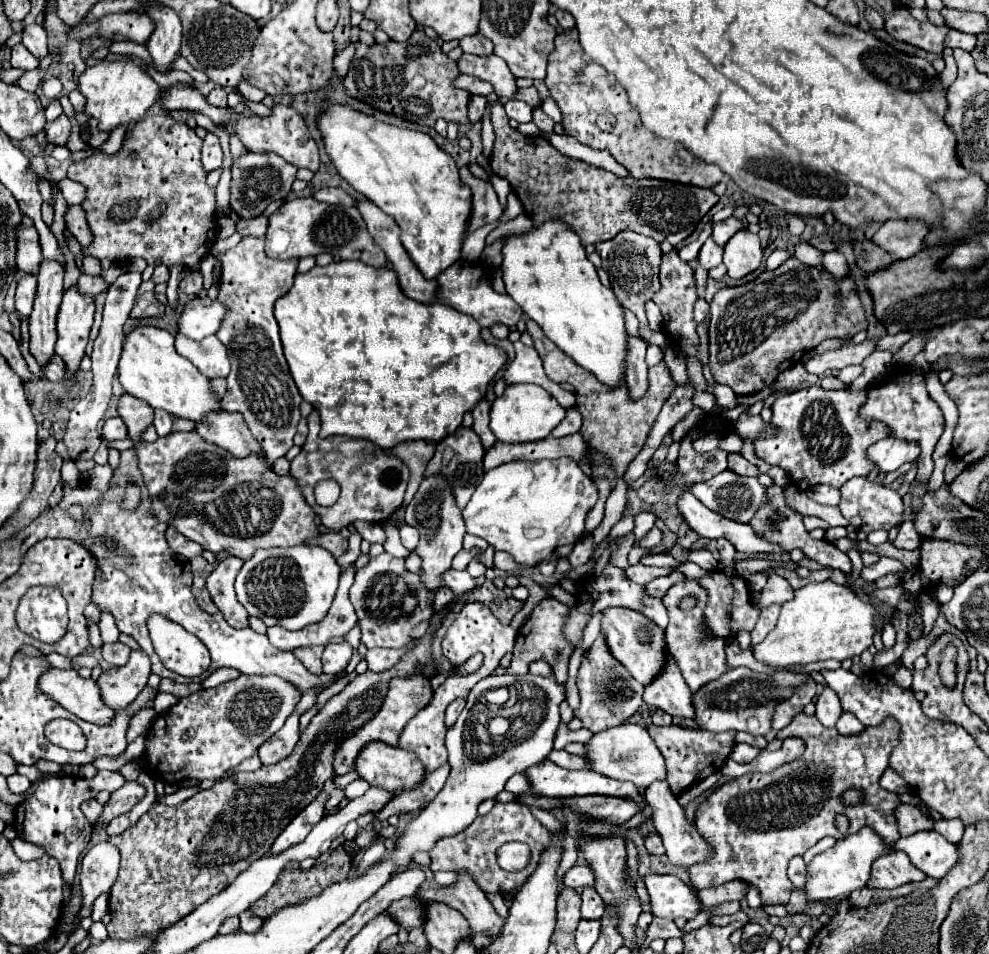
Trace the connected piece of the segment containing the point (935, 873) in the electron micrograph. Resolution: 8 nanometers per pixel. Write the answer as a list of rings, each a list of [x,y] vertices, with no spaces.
[[[919,831],[911,837],[901,837],[889,851],[907,853],[911,863],[933,879],[943,879],[959,859],[957,845],[949,843],[937,831]]]

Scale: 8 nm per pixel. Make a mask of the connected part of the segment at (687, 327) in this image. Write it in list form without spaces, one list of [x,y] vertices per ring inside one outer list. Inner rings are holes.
[[[673,249],[671,253],[665,253],[661,257],[661,289],[659,293],[655,295],[655,303],[657,307],[661,309],[663,313],[663,331],[665,335],[675,341],[675,345],[681,347],[681,351],[685,353],[687,357],[687,369],[689,369],[689,375],[693,379],[693,385],[697,391],[705,391],[705,393],[713,393],[717,397],[717,405],[723,409],[723,411],[729,411],[729,409],[735,409],[739,403],[737,403],[737,397],[735,393],[729,389],[729,387],[717,387],[715,381],[709,381],[703,373],[703,367],[697,363],[695,355],[697,355],[697,349],[699,349],[699,337],[697,337],[697,331],[695,331],[695,321],[693,321],[693,305],[697,301],[697,285],[695,285],[695,277],[693,277],[693,271],[691,267],[679,259],[677,255],[677,249]]]

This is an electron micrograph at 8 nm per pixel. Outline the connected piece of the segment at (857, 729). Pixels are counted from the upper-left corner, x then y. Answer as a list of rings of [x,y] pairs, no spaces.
[[[841,713],[841,717],[839,717],[839,721],[837,721],[835,727],[843,735],[855,735],[855,733],[861,733],[863,731],[863,725],[851,713]]]

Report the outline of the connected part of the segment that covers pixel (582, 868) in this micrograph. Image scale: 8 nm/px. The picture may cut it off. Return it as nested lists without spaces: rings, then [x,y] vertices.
[[[575,865],[565,873],[563,881],[565,881],[565,887],[577,889],[577,891],[583,887],[593,887],[593,881],[595,881],[593,869],[591,865]]]

